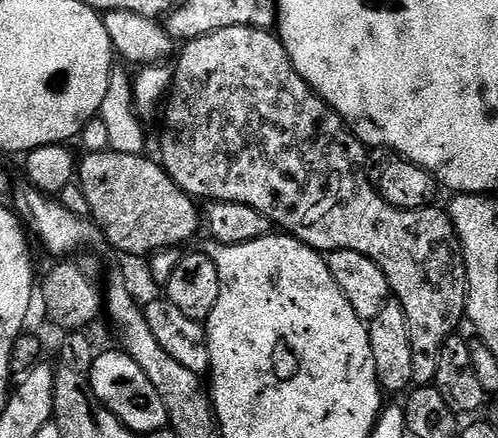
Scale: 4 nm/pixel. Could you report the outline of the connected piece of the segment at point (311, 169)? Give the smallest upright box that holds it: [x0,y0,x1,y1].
[160,26,466,386]

